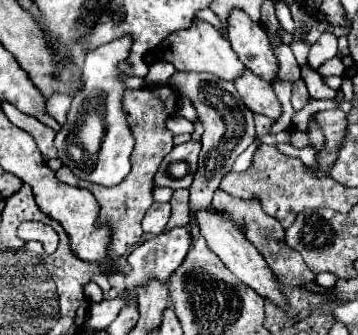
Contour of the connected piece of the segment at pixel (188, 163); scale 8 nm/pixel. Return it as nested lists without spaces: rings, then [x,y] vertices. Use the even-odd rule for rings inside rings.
[[[193,140],[173,146],[173,150],[163,158],[159,170],[153,176],[153,186],[167,186],[167,188],[189,188],[193,182],[197,156],[201,146]]]

